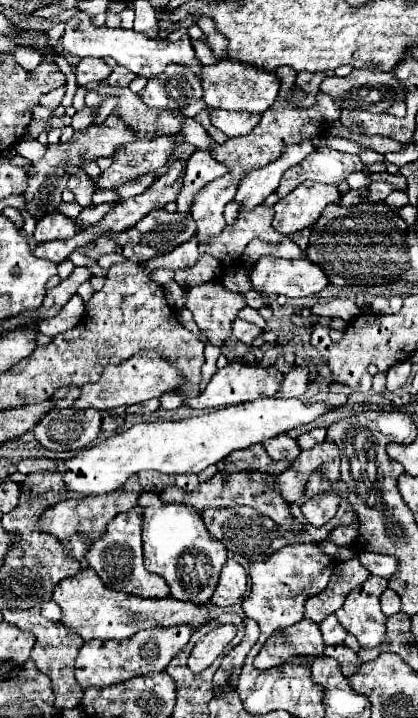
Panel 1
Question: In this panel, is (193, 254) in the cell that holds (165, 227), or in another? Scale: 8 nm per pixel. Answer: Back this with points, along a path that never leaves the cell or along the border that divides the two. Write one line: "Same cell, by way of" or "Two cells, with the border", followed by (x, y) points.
Two cells, with the border (142, 264), (149, 259), (153, 259), (153, 257), (172, 251), (175, 247), (189, 241), (191, 237), (196, 236)

